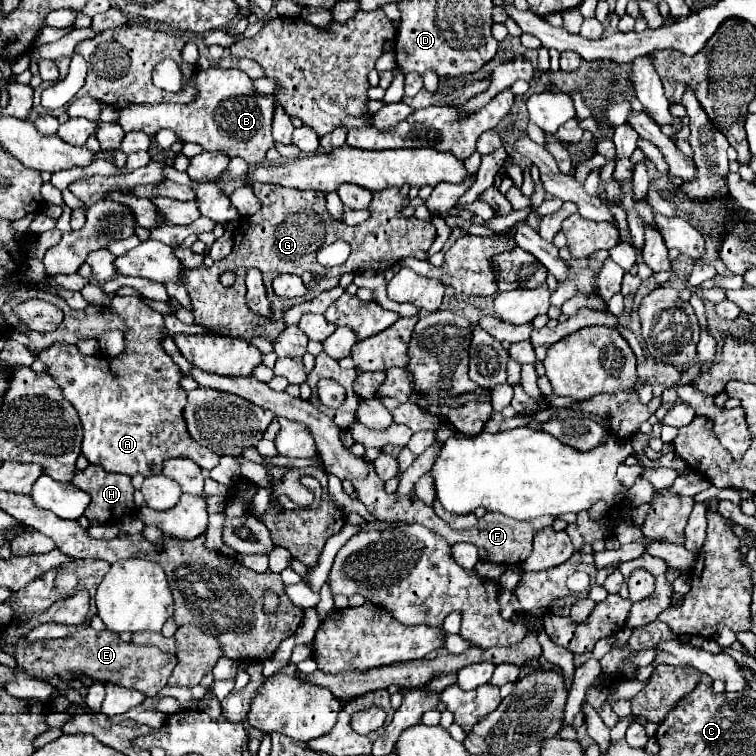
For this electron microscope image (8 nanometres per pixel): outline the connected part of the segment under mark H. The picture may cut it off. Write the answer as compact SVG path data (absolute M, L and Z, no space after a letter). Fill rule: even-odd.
M89 466L83 472L75 472L73 484L91 496L85 516L93 526L115 524L125 514L135 512L135 490L127 474L109 474L99 466Z

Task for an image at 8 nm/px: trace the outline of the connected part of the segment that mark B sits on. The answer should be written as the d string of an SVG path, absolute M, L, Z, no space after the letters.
M209 66L195 76L193 84L199 90L193 104L141 104L123 108L119 118L121 128L125 132L141 130L149 136L157 134L161 128L169 128L183 142L201 144L207 152L217 150L227 154L229 158L239 156L251 168L257 166L265 158L265 152L275 146L275 140L271 136L275 98L257 94L257 90L253 88L253 80L237 68L223 70L217 66Z

